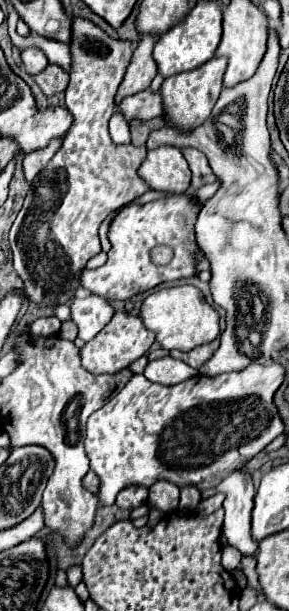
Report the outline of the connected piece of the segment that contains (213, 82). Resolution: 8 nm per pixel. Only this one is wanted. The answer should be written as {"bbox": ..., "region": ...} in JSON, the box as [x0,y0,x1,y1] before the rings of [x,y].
{"bbox":[161,57,227,131],"region":[[[213,57],[203,67],[197,67],[195,71],[183,71],[179,75],[171,75],[163,81],[165,89],[161,89],[163,105],[165,105],[165,123],[173,125],[181,131],[189,131],[191,127],[197,127],[211,115],[211,107],[219,99],[219,93],[223,89],[223,75],[227,69],[227,59]]]}

